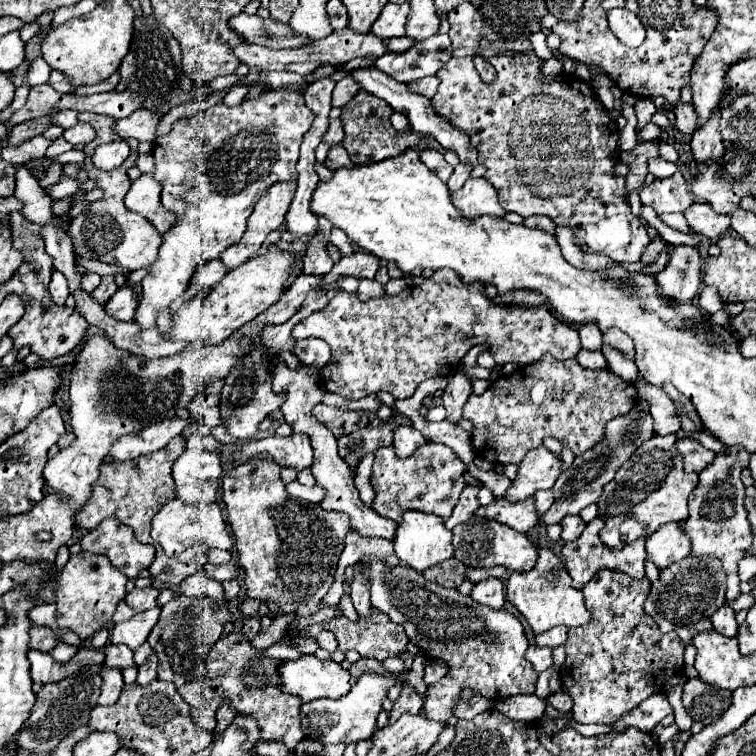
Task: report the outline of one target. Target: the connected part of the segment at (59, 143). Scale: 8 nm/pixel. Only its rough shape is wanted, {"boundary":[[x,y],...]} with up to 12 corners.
{"boundary":[[57,138],[49,150],[47,158],[63,154],[73,146],[65,138]]}

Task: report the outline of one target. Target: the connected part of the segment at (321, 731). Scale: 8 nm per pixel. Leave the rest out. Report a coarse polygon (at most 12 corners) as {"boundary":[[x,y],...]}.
{"boundary":[[363,674],[341,700],[301,706],[307,738],[371,738],[399,674]]}

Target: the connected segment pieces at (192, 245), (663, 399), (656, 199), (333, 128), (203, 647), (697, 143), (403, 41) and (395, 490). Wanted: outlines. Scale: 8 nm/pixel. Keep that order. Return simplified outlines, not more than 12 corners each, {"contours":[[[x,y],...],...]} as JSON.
{"contours":[[[269,90],[177,120],[155,140],[177,218],[135,322],[179,298],[297,180],[313,112]],[[635,382],[639,398],[649,402],[655,434],[681,428],[675,402],[657,386]],[[681,172],[641,190],[641,202],[657,214],[693,204]],[[331,120],[323,136],[327,146],[335,146],[345,138],[341,120]],[[175,596],[149,644],[159,680],[193,680],[229,620],[209,598]],[[719,108],[691,138],[693,160],[723,156]],[[381,38],[389,50],[409,50],[411,38]],[[445,444],[373,460],[373,510],[447,520],[467,466]]]}

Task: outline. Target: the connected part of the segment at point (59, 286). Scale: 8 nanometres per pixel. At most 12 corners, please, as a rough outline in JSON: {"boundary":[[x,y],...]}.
{"boundary":[[53,270],[49,294],[55,304],[65,304],[69,296],[67,280]]}

